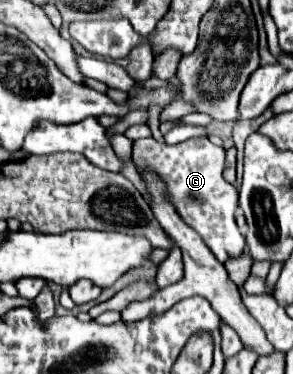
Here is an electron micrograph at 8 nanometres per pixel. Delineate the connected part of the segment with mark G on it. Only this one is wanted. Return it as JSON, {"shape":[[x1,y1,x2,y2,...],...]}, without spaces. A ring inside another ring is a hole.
{"shape":[[150,138,134,140,132,164,142,174,142,170,152,170,160,180,166,182,168,198,176,204,180,218,200,234,204,244,214,252,220,262,236,258,244,252,244,236,240,234,234,212,238,208,238,190,222,178,224,170,224,148,214,146,208,138,190,138,176,146]]}

